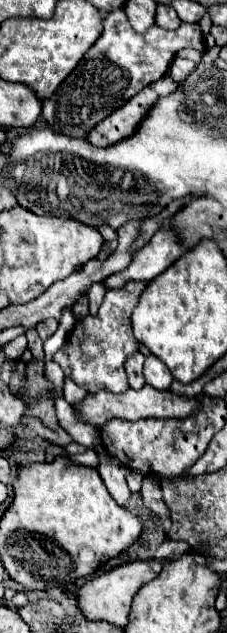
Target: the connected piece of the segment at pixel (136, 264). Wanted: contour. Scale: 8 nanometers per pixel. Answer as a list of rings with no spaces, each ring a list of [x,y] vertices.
[[[163,224],[163,228],[155,232],[153,238],[133,254],[131,264],[121,272],[111,274],[103,282],[103,286],[107,290],[117,290],[131,280],[149,282],[161,272],[165,272],[183,252],[185,248],[179,244],[177,234],[171,230],[169,224]]]

